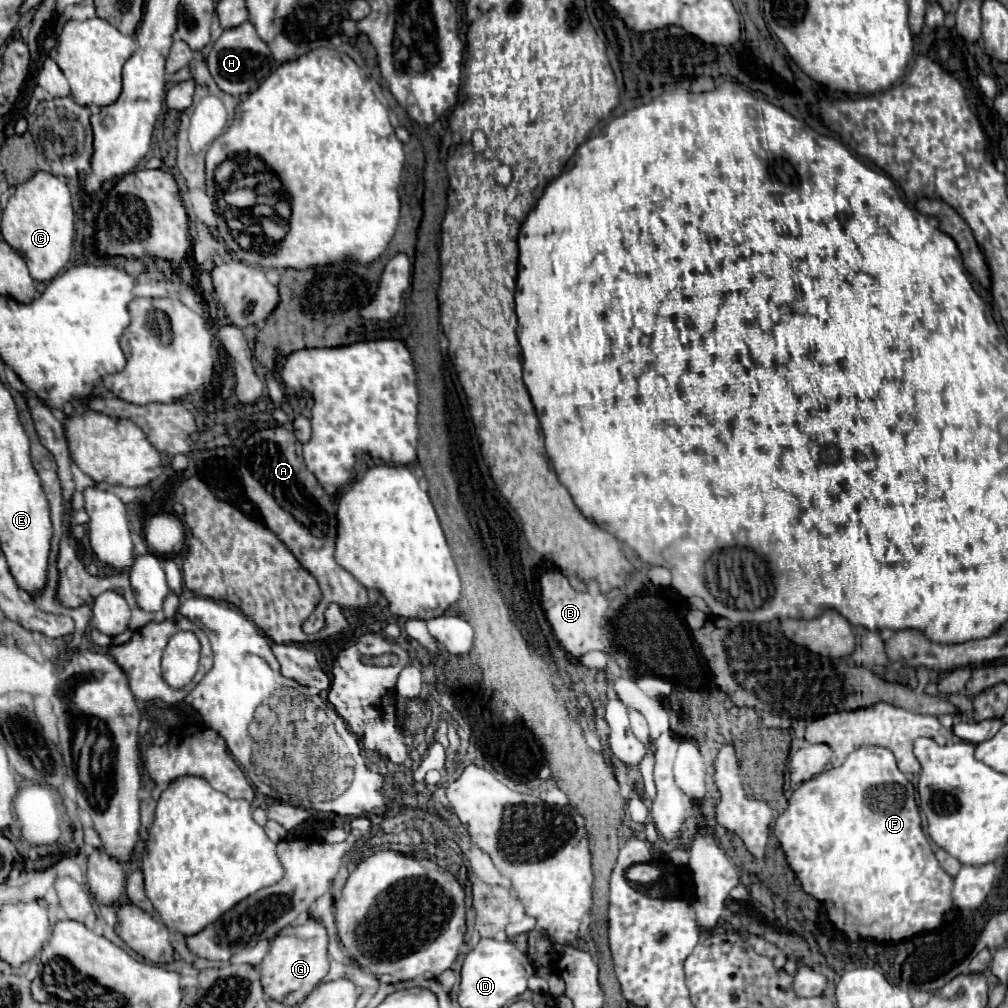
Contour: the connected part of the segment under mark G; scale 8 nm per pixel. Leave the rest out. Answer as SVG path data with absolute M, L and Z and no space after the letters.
M308 916L302 924L288 926L280 936L270 942L270 948L260 962L260 976L264 992L278 1002L298 1004L322 982L328 974L328 934L320 920Z

